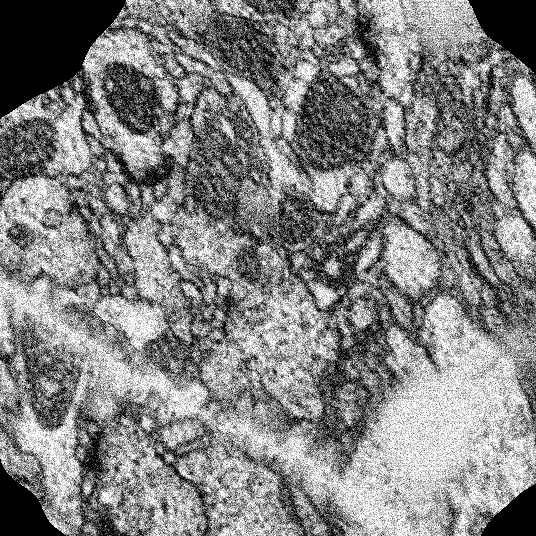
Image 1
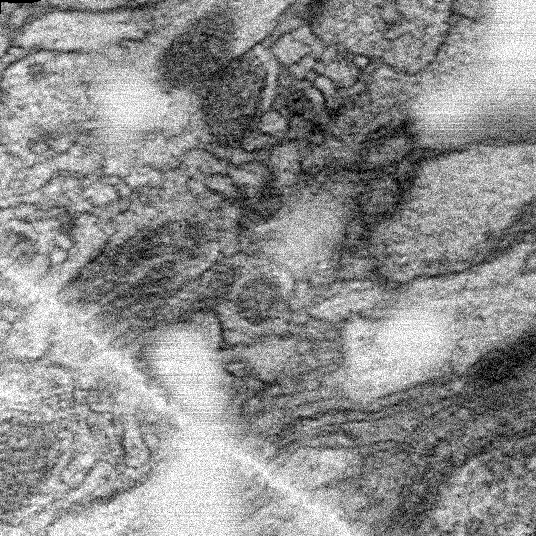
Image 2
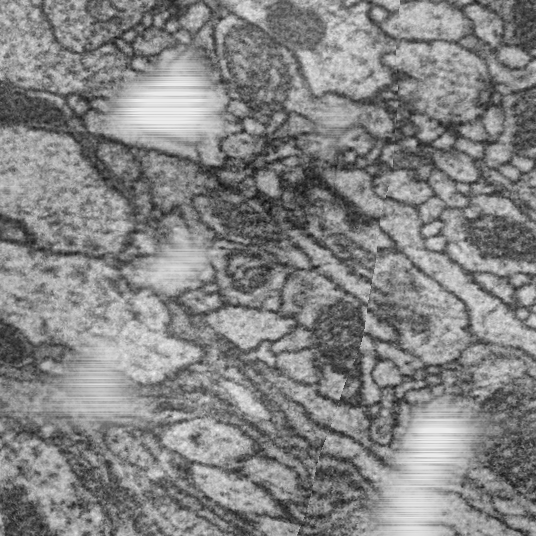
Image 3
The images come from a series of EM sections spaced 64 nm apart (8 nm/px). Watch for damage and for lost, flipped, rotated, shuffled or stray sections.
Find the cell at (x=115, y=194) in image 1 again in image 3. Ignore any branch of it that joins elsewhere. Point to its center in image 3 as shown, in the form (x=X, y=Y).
(x=444, y=189)

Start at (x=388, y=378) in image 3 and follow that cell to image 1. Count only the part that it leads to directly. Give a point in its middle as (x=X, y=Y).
(x=308, y=69)

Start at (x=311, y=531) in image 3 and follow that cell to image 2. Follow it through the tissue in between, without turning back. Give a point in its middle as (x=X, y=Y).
(x=257, y=526)

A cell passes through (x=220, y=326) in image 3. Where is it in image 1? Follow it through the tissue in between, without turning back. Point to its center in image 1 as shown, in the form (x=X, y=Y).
(x=412, y=263)

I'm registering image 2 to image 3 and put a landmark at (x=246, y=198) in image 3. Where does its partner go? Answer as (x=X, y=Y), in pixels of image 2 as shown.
(x=251, y=227)

